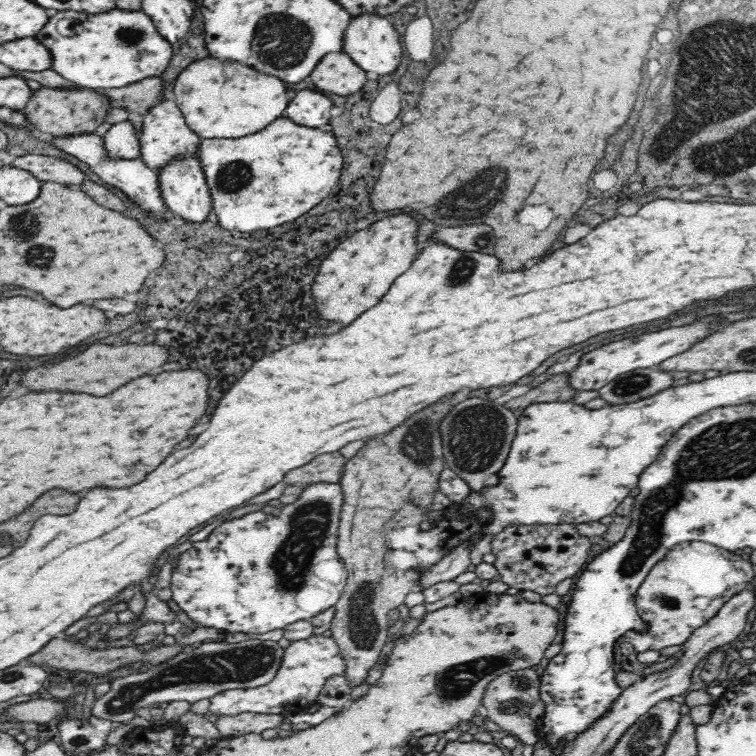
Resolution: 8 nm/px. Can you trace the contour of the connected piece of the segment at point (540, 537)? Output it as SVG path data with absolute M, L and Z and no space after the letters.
M562 523L553 526L506 526L490 542L497 578L510 588L517 588L520 592L531 590L540 596L552 594L556 584L564 578L570 578L576 572L580 574L586 565L584 562L590 546L588 537L580 536L575 524Z

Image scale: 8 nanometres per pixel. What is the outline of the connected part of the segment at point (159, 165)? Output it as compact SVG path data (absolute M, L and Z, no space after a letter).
M169 97L156 104L143 115L142 128L137 132L139 140L139 159L146 168L159 172L164 170L172 160L182 160L186 156L196 156L200 150L201 138L186 124L186 119L176 104Z

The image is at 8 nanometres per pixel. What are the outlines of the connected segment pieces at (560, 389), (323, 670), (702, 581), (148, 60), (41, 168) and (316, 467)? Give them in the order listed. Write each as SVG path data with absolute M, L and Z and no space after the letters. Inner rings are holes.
M556 376L556 378L552 378L544 384L528 390L524 396L518 396L518 398L512 398L512 400L504 402L504 406L520 413L534 402L568 402L574 393L566 382L566 376Z
M313 634L310 638L304 640L290 641L287 648L283 650L281 656L281 663L274 675L274 678L264 684L264 686L256 686L256 688L234 688L233 690L226 690L215 694L209 698L209 711L216 716L236 716L244 712L255 713L278 713L287 715L289 712L307 711L312 705L317 703L317 697L326 685L326 680L330 676L343 676L346 677L346 659L336 643L334 637L328 635Z
M704 542L677 546L650 569L637 588L635 604L638 614L650 624L651 630L646 634L629 632L623 637L624 642L630 642L638 653L674 644L682 646L694 631L712 620L726 602L744 592L755 576L750 561L734 552Z
M114 8L96 16L68 10L57 11L48 18L42 32L33 37L42 40L42 44L46 44L50 50L52 70L56 74L78 84L78 87L90 90L120 88L152 75L162 75L172 56L172 45L158 34L150 17L141 10L128 12ZM66 18L76 22L76 34L70 34L70 30L62 30L62 26L58 26L58 22ZM78 24L82 26L80 32Z
M25 154L14 157L9 166L27 170L43 183L55 182L77 187L82 181L88 180L78 167L53 156Z
M334 452L324 454L306 464L304 468L298 468L294 472L288 472L284 476L286 486L310 485L316 483L338 483L341 479L346 460Z

